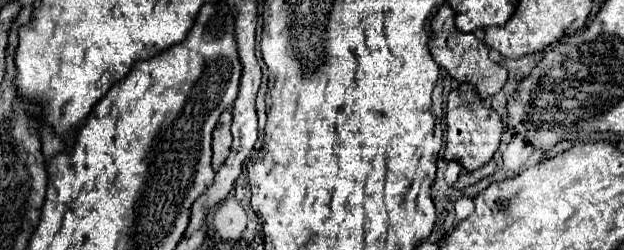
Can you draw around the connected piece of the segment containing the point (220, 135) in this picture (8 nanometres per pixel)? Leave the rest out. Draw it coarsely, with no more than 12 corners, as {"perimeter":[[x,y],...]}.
{"perimeter":[[225,110],[212,133],[212,167],[231,152],[231,111]]}

